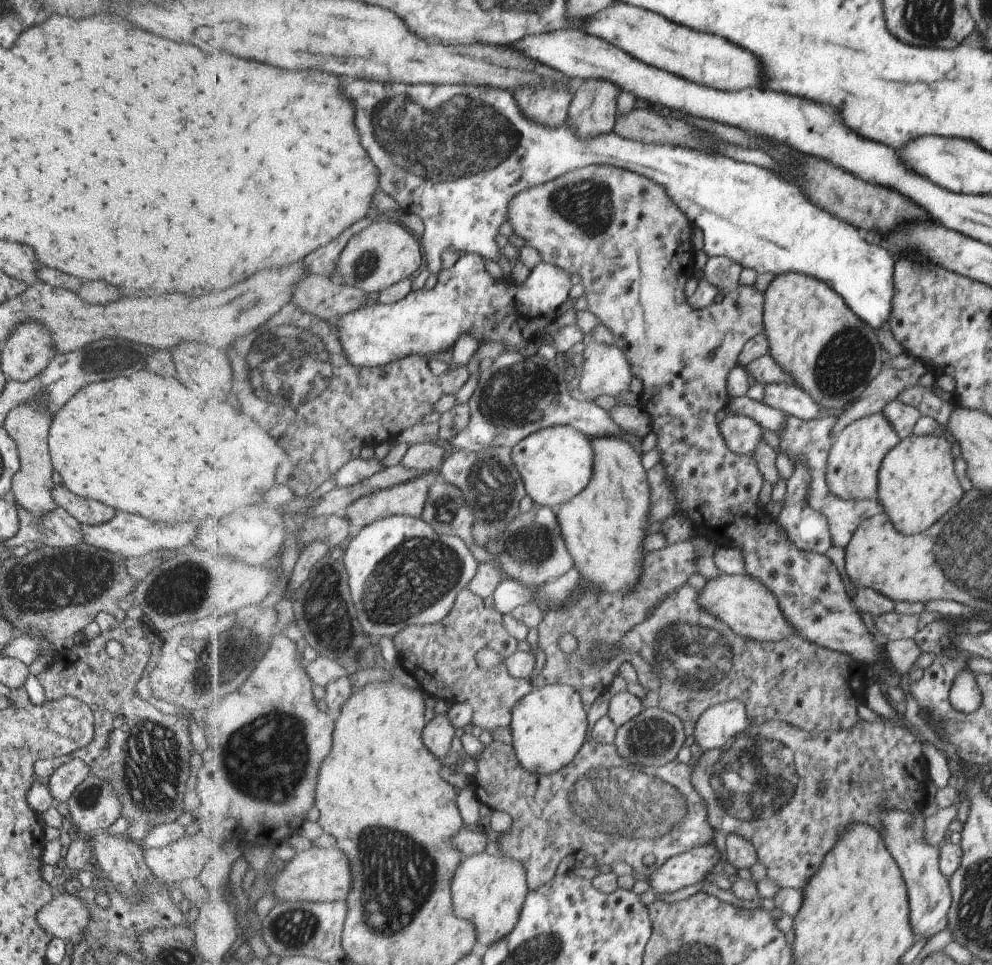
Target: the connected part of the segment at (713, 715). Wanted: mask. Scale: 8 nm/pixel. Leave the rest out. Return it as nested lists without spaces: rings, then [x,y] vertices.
[[[740,699],[731,700],[707,710],[699,718],[694,739],[703,752],[712,749],[724,750],[749,725],[746,703]]]

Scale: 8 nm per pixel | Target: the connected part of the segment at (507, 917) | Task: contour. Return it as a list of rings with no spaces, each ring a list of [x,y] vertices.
[[[500,850],[493,856],[481,853],[464,857],[452,882],[454,913],[460,919],[475,923],[478,928],[478,942],[487,947],[493,946],[517,928],[530,891],[524,864],[510,859]]]

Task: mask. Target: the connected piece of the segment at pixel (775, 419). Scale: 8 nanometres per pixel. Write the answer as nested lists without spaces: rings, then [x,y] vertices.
[[[747,396],[731,397],[725,409],[726,414],[737,413],[755,420],[771,432],[779,432],[786,421],[787,414],[781,409],[770,407],[762,401],[751,400]]]

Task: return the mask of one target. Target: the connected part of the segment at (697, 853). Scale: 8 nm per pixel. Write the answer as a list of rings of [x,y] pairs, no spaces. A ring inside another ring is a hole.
[[[714,844],[697,846],[691,851],[669,858],[659,870],[649,876],[647,882],[658,896],[673,894],[687,886],[695,886],[701,880],[714,878],[712,870],[721,864],[723,856]]]

